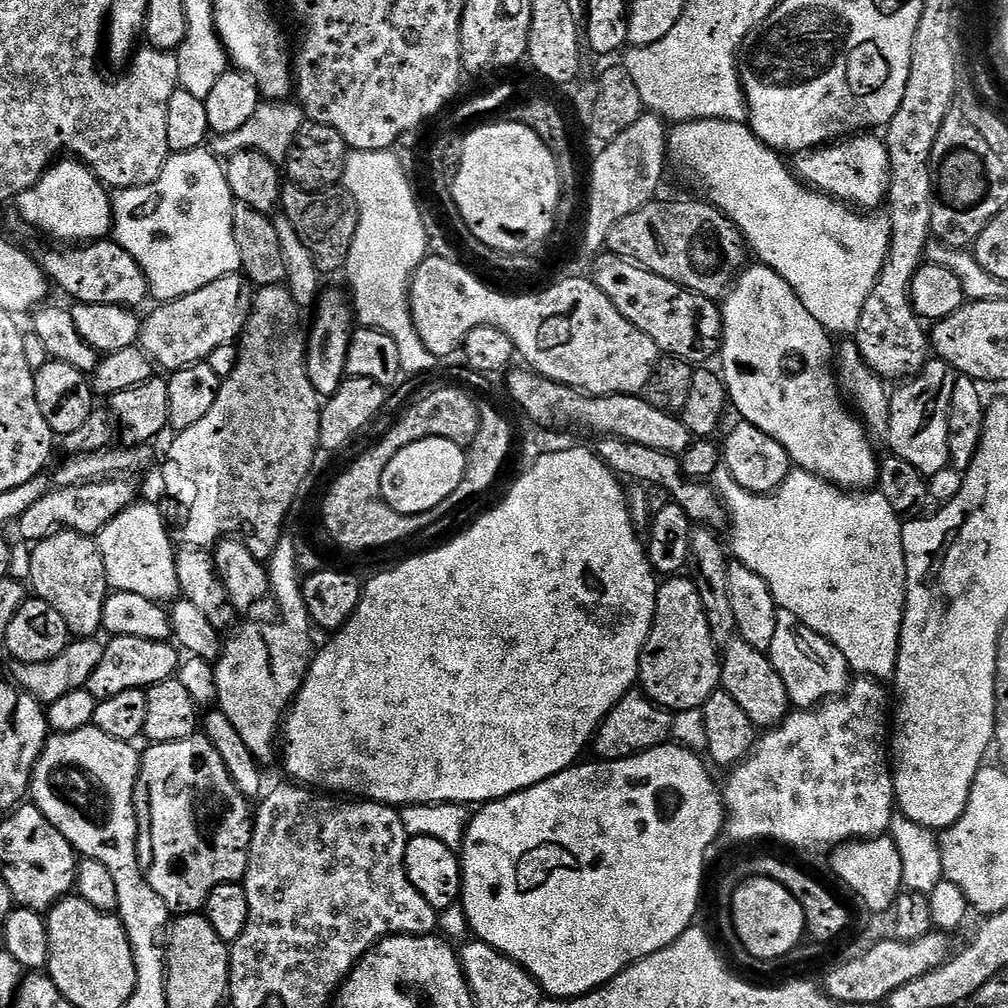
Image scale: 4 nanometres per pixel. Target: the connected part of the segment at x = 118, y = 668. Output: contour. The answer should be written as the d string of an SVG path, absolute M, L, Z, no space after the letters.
M113 636L104 644L102 662L98 664L98 670L90 674L86 687L99 702L106 698L114 698L114 694L122 694L122 690L147 690L158 682L173 679L179 673L181 665L182 652L175 643L150 638Z

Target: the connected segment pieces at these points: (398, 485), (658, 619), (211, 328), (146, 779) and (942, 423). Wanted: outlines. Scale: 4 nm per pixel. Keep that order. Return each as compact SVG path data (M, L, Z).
M446 438L414 442L414 446L406 446L406 450L398 450L398 454L390 458L390 466L386 466L382 474L382 494L398 514L410 516L434 510L434 506L450 500L454 490L458 490L466 474L467 461L467 451Z
M677 574L665 579L656 589L656 613L648 640L644 643L644 652L640 655L639 687L645 696L649 696L659 708L666 708L673 713L703 708L704 703L721 687L721 653L711 638L710 625L706 610L699 597L699 586L695 579L687 580L687 575Z
M223 276L194 294L186 294L177 300L161 303L148 317L144 316L140 329L139 347L152 359L153 365L168 368L169 373L180 368L189 368L191 364L207 361L218 346L236 344L248 325L248 316L252 312L254 285L247 276Z
M197 734L191 736L190 738L186 738L182 742L170 742L169 744L152 744L149 747L149 752L146 751L143 753L142 756L142 780L143 783L146 785L148 783L148 804L152 807L152 865L147 865L146 868L146 879L148 883L151 885L152 889L156 891L158 896L162 898L164 902L166 902L169 906L169 909L173 913L176 914L196 914L201 911L207 905L208 899L210 898L210 894L217 888L218 886L222 886L223 884L235 884L237 882L243 881L244 876L248 873L248 859L252 855L252 833L254 831L254 808L250 805L249 797L244 796L238 790L238 786L234 782L234 778L230 776L230 770L226 768L226 762L222 762L222 754L218 754L218 750L214 750L214 746L211 742L208 741L207 736L203 734Z
M939 358L929 359L928 364L917 376L911 377L899 385L900 388L890 396L890 422L886 443L892 447L891 455L904 459L921 472L924 477L933 478L950 464L950 446L948 445L948 419L950 418L950 394L954 394L954 382L957 372L947 362Z

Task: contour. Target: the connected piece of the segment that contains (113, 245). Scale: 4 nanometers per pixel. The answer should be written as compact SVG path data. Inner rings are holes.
M105 238L85 242L79 246L61 247L61 252L48 252L42 259L42 267L48 273L48 279L56 284L77 304L94 306L118 306L139 309L144 299L149 299L148 279L134 262L134 258L115 239Z

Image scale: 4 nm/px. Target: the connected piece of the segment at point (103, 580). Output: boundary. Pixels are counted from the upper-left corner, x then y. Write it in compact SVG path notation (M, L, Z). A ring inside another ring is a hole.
M59 529L54 535L37 541L33 548L28 564L28 584L33 595L62 615L71 637L93 639L99 635L103 629L105 598L110 592L99 543L80 532Z

